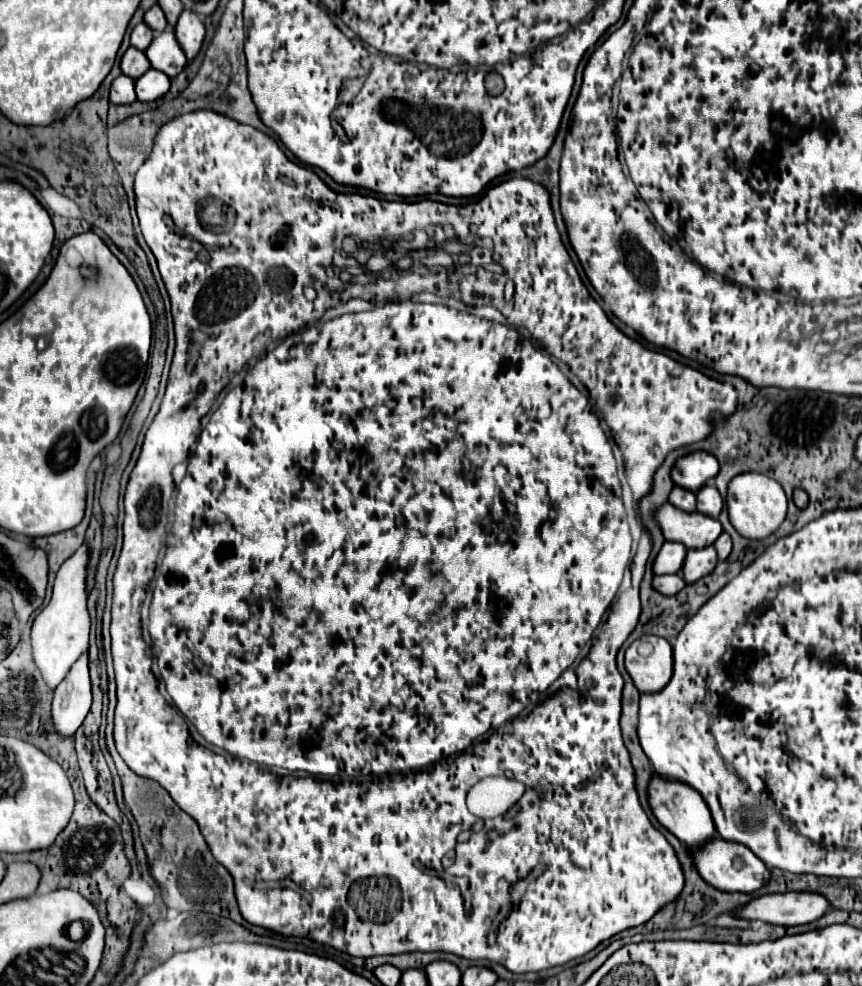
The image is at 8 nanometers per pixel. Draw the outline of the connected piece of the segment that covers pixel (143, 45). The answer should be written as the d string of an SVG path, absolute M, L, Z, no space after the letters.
M143 21L133 27L133 31L131 31L131 45L133 45L133 47L145 51L145 49L149 47L151 39L153 39L153 31L151 31Z

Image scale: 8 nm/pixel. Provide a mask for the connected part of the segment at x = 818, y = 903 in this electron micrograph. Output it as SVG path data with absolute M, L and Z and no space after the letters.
M777 893L753 899L745 907L737 909L735 915L793 927L821 919L829 909L829 901L825 901L819 893Z

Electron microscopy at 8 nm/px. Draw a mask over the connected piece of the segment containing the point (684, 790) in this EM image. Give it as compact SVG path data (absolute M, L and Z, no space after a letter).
M653 775L649 785L649 803L657 821L689 849L701 849L707 841L711 841L711 837L715 837L715 825L713 819L709 817L709 809L703 797L697 797L697 791L689 789L689 785L665 781Z

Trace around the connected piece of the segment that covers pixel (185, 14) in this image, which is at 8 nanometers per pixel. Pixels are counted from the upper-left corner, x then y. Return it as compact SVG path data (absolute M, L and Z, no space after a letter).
M183 9L181 17L177 19L177 25L175 25L175 37L181 45L181 49L185 51L187 59L193 59L199 53L203 37L205 37L205 25L203 25L201 17L189 9Z

